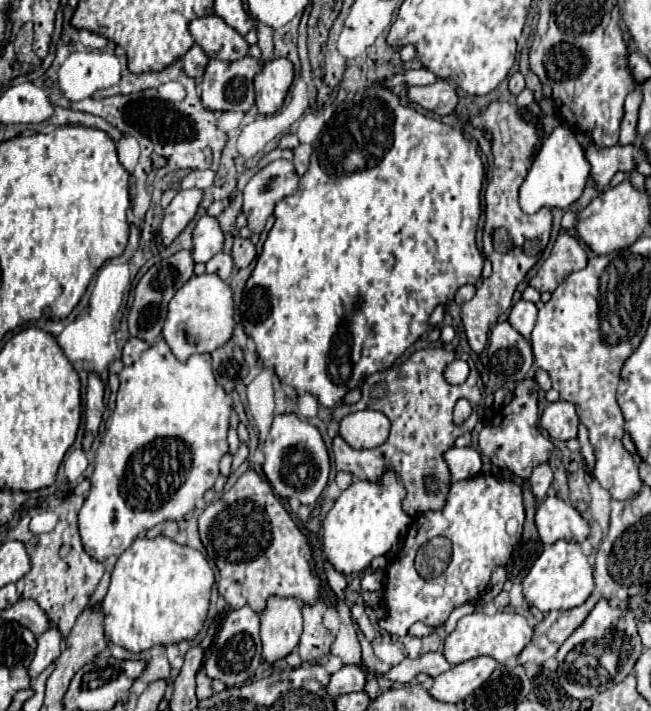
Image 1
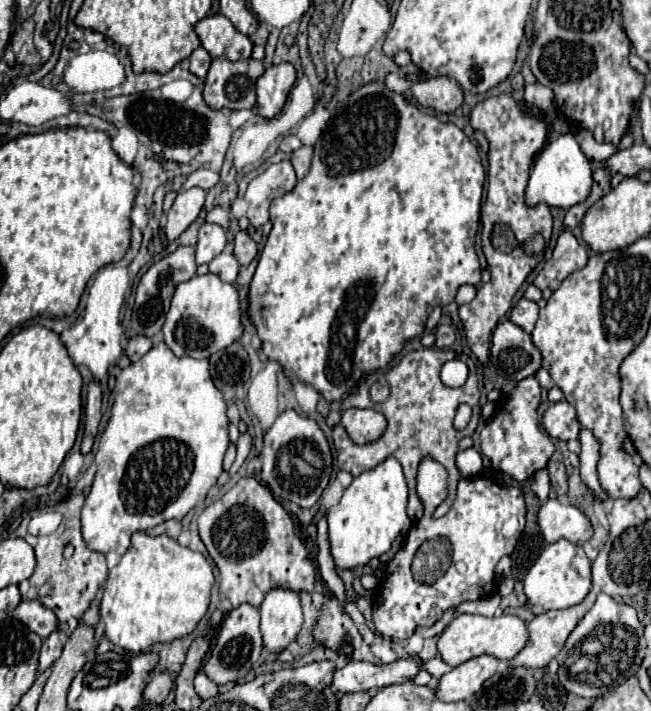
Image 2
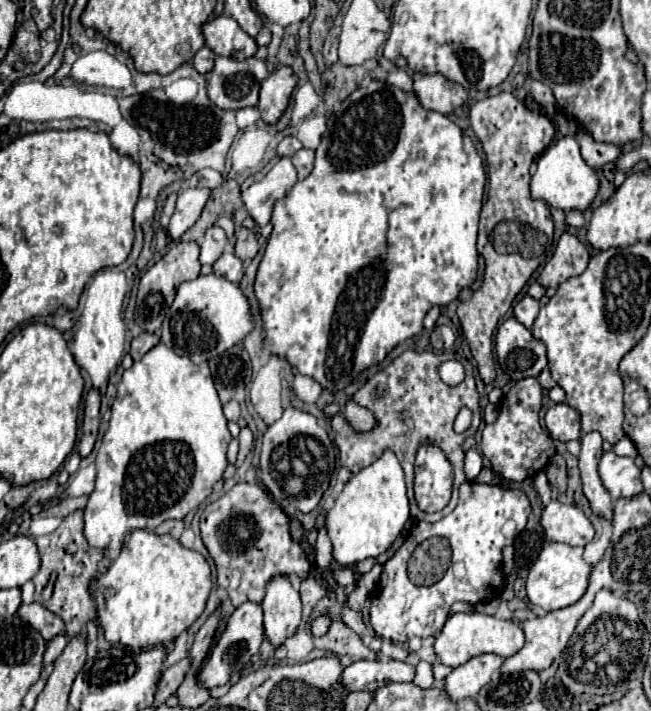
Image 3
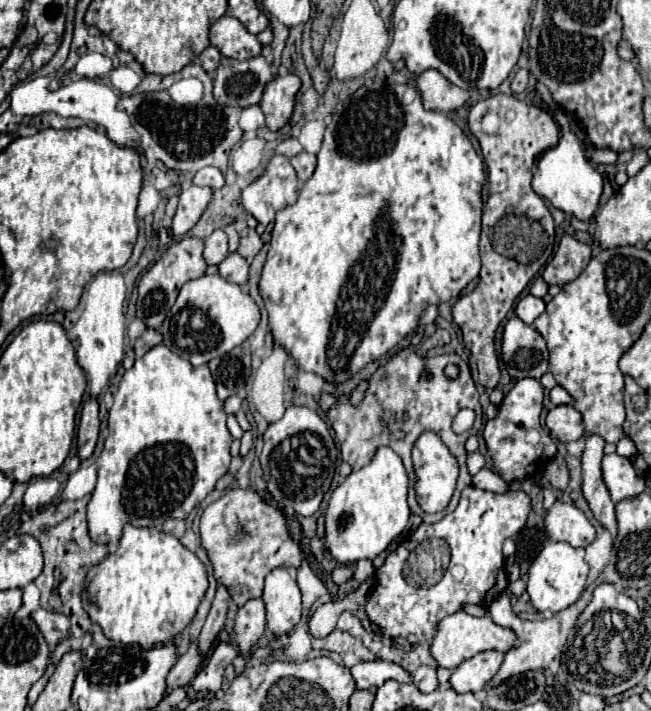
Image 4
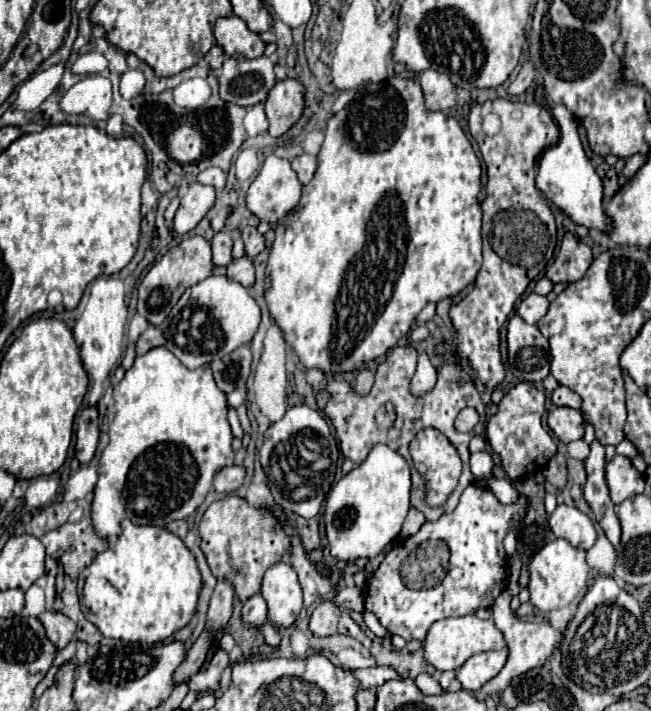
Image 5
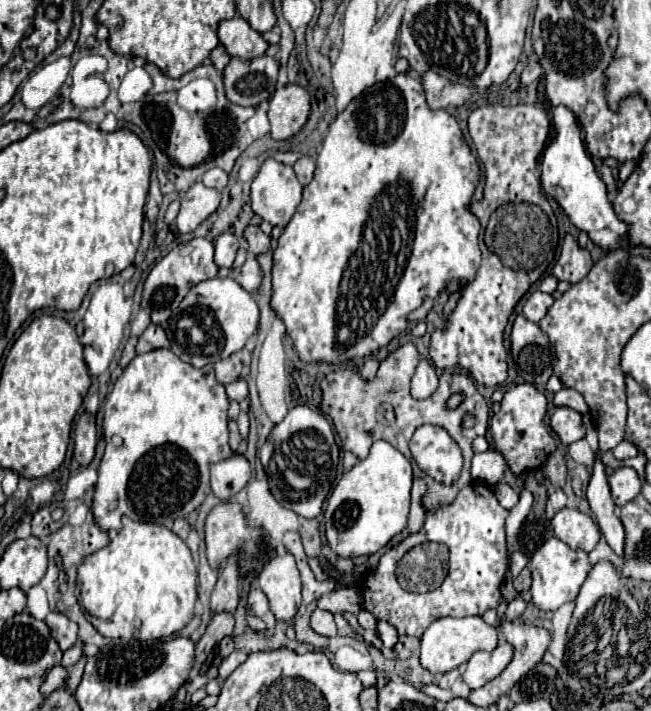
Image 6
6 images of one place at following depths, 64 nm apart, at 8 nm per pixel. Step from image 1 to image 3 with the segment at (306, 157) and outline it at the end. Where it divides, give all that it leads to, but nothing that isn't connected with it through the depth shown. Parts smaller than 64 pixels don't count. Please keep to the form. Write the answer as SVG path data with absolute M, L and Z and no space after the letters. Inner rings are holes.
M302 148L302 150L298 150L290 160L292 160L294 168L298 170L298 178L300 178L300 180L304 180L304 178L312 172L312 164L314 164L314 150L306 150L306 148Z

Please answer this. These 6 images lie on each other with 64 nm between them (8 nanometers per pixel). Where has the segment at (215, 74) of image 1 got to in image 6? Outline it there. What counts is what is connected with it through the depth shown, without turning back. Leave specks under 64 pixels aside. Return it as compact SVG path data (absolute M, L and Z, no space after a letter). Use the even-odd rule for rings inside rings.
M260 56L254 60L232 58L222 72L226 98L232 104L256 108L272 96L278 68L278 62L270 56Z

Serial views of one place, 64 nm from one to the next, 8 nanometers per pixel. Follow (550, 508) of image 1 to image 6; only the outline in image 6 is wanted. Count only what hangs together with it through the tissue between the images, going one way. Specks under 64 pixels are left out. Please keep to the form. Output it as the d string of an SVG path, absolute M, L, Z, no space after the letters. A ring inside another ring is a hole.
M562 508L552 518L554 534L564 540L570 548L580 548L584 552L590 552L600 538L600 530L594 524L594 520L580 510Z

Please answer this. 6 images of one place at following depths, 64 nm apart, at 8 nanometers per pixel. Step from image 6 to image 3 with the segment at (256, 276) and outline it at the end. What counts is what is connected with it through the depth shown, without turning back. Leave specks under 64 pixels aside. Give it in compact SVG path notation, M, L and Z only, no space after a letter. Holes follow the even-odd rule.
M224 252L212 264L212 268L214 268L216 276L222 276L222 278L226 278L230 282L240 282L240 278L244 276L244 264L242 264L242 260L238 256L234 256L232 252Z

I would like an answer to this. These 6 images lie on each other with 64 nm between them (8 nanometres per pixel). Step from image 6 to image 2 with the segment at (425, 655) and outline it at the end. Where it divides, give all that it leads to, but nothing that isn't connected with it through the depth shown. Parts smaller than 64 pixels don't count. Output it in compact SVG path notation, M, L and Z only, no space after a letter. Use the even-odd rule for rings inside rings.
M462 614L450 622L450 626L442 632L440 642L438 642L438 652L442 660L450 666L460 666L462 662L490 654L496 656L498 660L512 660L528 642L528 628L526 622L518 616L512 614L502 614L502 616L478 616L478 614Z

